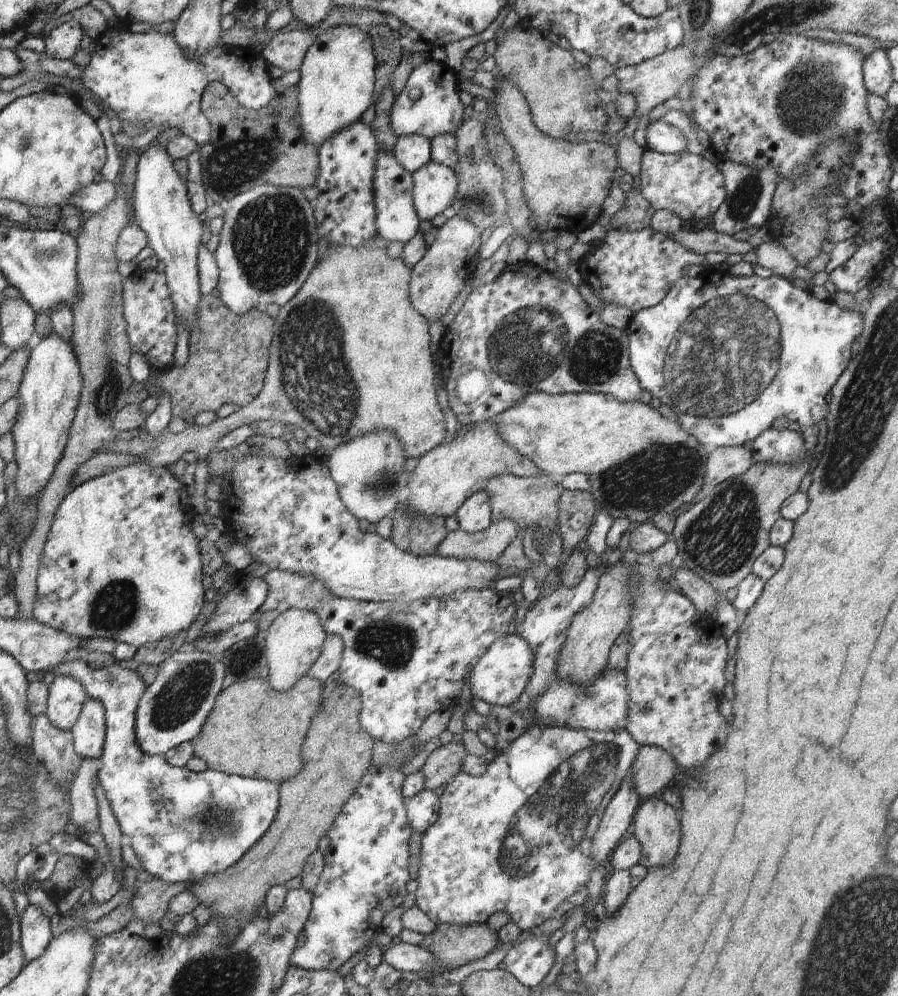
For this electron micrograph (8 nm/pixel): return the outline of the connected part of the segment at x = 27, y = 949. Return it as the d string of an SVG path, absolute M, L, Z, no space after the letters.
M29 904L20 915L21 947L26 962L36 960L51 941L50 918L40 907Z

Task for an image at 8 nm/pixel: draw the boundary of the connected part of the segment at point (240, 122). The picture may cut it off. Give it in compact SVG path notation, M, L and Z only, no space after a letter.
M211 82L202 93L198 110L209 119L212 132L211 142L202 146L203 183L208 206L225 205L240 193L248 192L262 185L277 187L308 188L316 184L319 175L319 152L317 146L306 142L301 127L297 85L286 88L284 94L277 94L263 109L244 108L221 82Z

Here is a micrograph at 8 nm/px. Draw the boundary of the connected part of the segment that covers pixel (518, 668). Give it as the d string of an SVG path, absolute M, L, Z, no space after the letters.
M516 634L497 638L471 670L468 686L472 698L479 698L492 707L510 707L527 687L533 673L532 663L532 649L523 638Z

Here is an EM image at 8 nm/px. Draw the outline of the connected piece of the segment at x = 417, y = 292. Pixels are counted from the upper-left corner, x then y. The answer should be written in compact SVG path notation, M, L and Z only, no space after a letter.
M449 215L424 258L411 268L410 300L428 322L438 323L467 282L477 274L481 233L465 218Z

